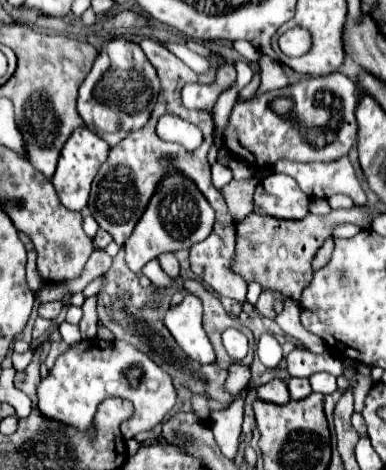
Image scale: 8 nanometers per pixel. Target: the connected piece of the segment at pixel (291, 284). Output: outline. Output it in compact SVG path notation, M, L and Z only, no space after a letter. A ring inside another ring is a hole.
M370 207L340 209L330 215L308 215L300 221L276 221L276 217L264 217L250 213L246 219L236 223L236 257L232 261L232 271L240 273L248 283L256 281L262 289L272 289L282 293L286 299L300 301L302 291L312 281L312 259L322 243L332 235L332 229L340 223L366 225Z

